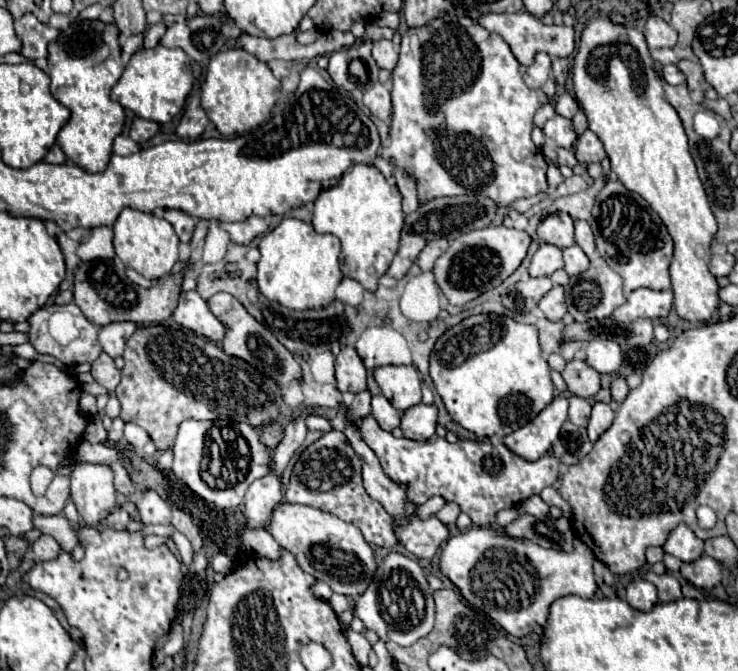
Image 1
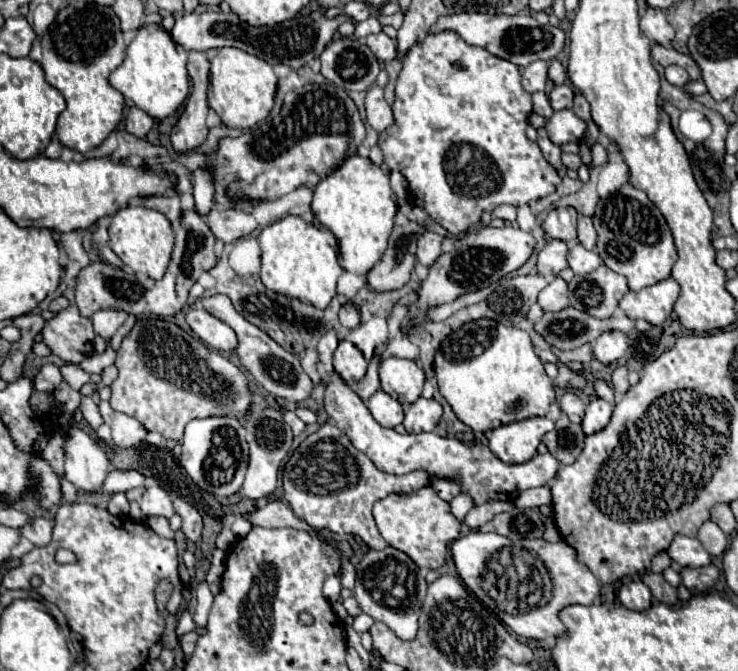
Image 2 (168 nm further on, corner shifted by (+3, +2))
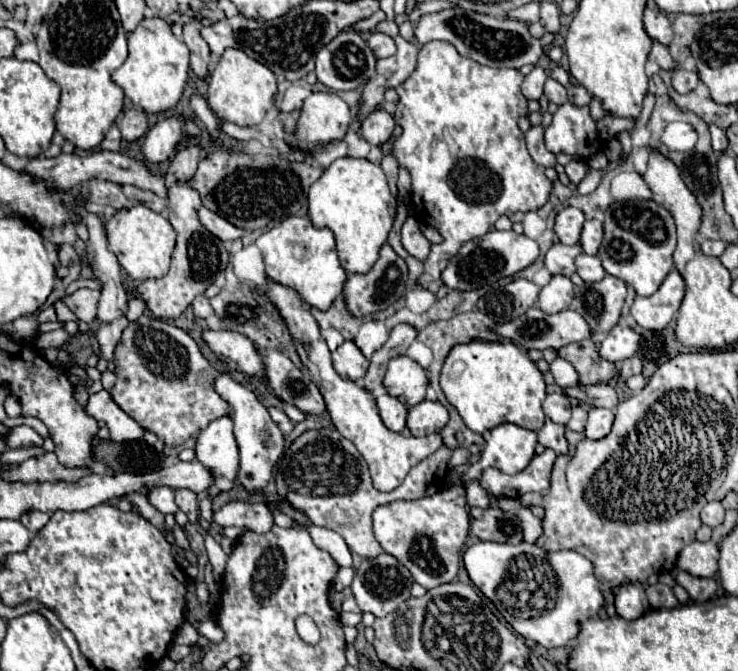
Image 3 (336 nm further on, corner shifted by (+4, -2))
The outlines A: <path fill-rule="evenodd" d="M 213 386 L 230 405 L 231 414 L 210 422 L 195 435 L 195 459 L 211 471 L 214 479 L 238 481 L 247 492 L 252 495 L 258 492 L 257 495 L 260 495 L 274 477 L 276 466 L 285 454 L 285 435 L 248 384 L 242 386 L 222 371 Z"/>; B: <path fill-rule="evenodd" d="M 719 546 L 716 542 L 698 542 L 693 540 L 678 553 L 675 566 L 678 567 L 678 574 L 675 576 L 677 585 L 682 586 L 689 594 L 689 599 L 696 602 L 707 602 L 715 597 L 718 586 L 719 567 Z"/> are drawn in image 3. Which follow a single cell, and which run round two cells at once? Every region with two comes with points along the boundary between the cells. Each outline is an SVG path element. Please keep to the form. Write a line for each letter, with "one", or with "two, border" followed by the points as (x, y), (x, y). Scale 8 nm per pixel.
A: two, border (230, 415), (233, 422), (233, 435), (239, 449), (237, 480)
B: two, border (679, 570), (682, 569), (700, 577), (715, 577)

